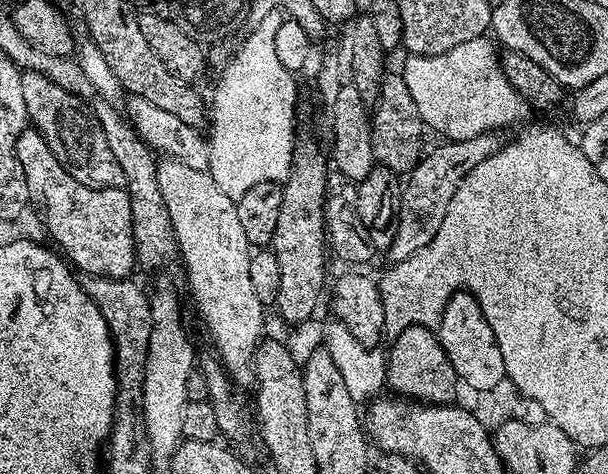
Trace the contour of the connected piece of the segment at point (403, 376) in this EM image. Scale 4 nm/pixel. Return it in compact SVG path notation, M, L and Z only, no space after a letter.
M409 325L394 341L393 351L387 355L387 385L394 394L417 403L449 403L456 398L459 378L440 336L430 326Z

